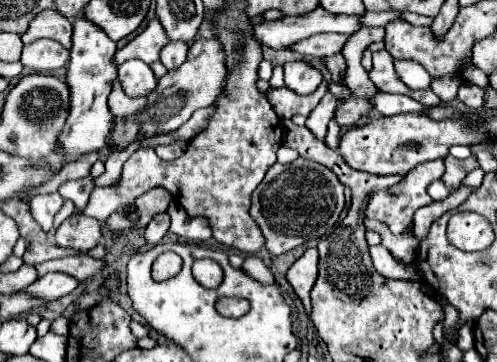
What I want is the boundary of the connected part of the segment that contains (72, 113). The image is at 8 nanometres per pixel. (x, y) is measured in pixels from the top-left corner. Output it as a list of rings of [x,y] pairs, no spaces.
[[[84,17],[76,19],[74,35],[72,35],[72,49],[70,49],[70,63],[68,63],[68,73],[66,73],[66,81],[72,91],[70,111],[68,111],[68,121],[60,137],[56,139],[62,165],[74,163],[92,151],[102,151],[106,145],[106,139],[114,125],[112,113],[108,109],[108,95],[112,89],[110,83],[112,79],[116,79],[116,73],[118,73],[118,67],[112,61],[116,49],[118,49],[116,43],[110,37],[106,37],[102,29],[98,29]]]

